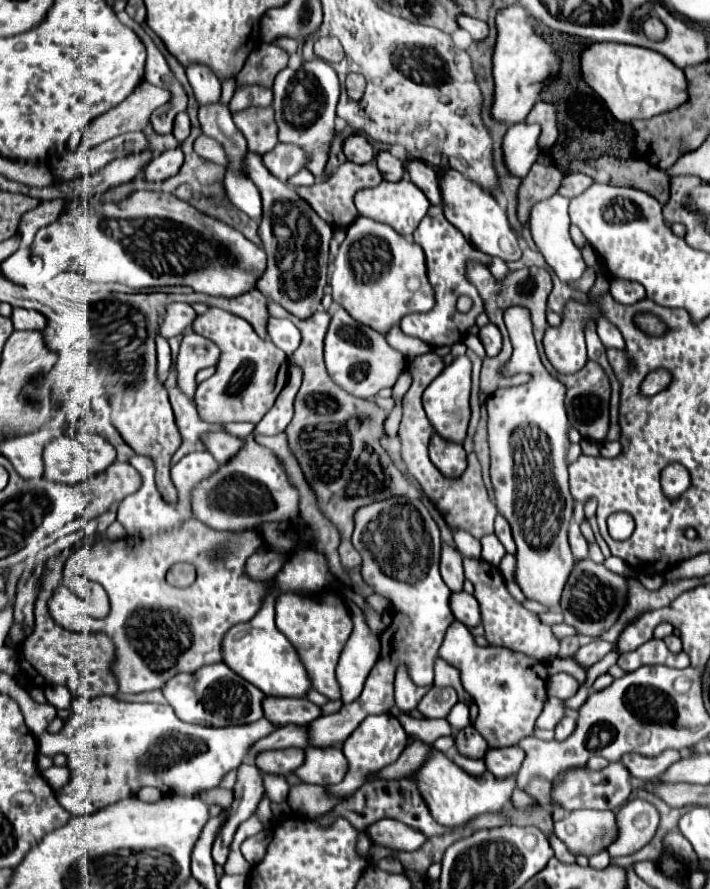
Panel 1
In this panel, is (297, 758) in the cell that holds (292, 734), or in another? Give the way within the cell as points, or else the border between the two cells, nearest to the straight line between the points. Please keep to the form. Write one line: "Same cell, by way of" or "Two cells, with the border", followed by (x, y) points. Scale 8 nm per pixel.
Two cells, with the border (254, 762), (255, 757), (258, 754), (262, 754), (263, 751), (283, 750), (291, 747), (296, 747), (304, 750)

